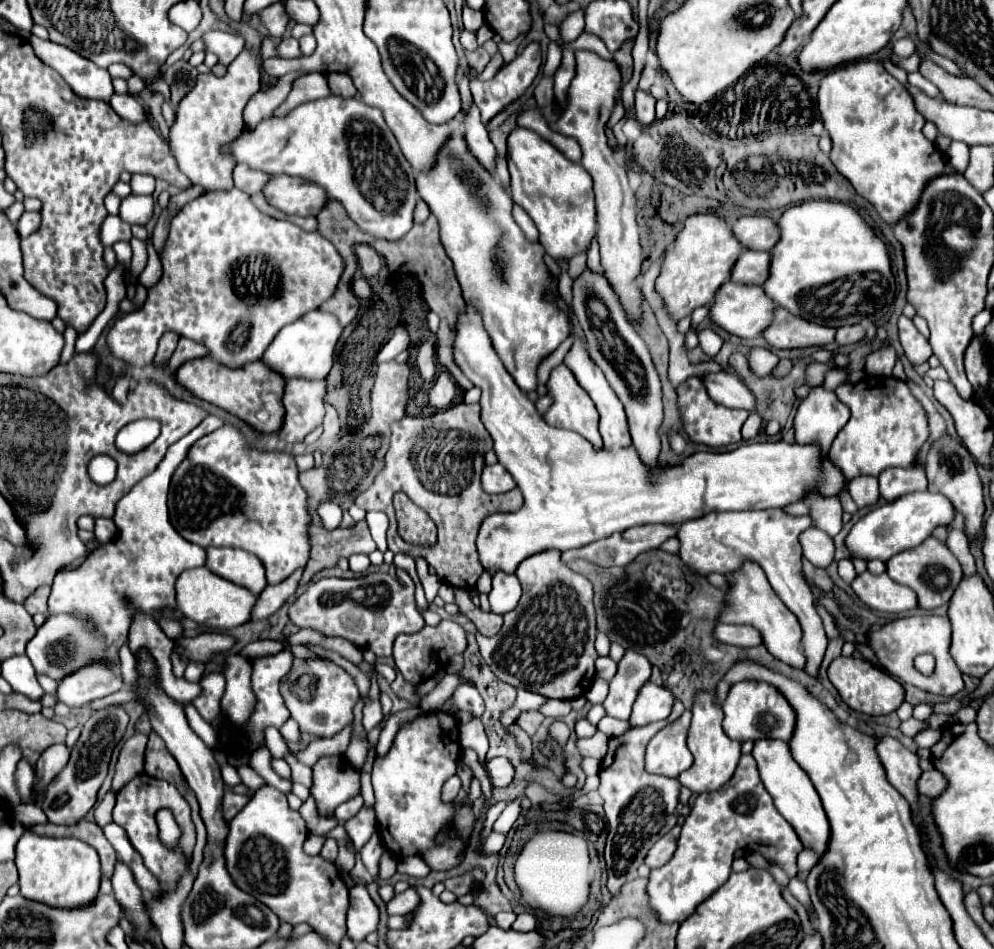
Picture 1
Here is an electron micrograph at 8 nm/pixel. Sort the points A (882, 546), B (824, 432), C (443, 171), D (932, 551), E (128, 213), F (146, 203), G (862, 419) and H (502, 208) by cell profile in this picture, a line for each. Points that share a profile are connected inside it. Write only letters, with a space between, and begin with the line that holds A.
A
B
C H
D
E F
G

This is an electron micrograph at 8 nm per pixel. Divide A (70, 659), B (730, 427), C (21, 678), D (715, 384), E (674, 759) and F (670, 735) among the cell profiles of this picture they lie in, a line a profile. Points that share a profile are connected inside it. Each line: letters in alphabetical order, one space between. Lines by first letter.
A
B
C
D
E F

